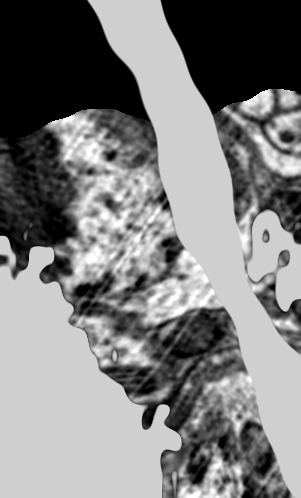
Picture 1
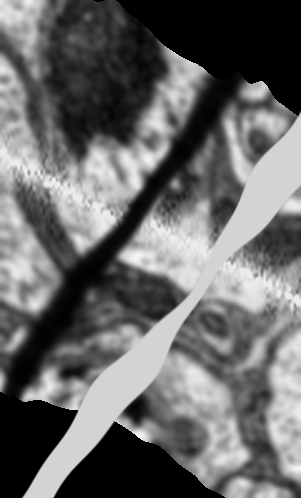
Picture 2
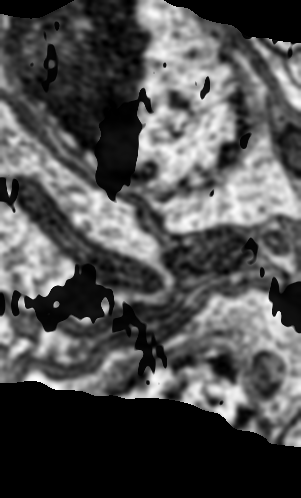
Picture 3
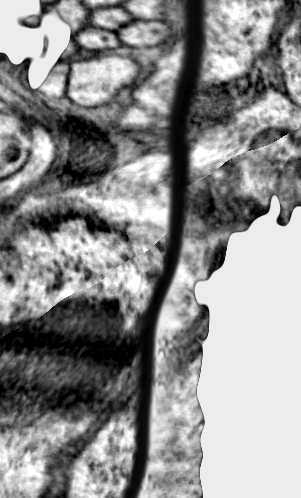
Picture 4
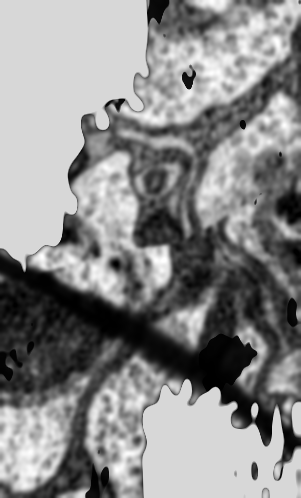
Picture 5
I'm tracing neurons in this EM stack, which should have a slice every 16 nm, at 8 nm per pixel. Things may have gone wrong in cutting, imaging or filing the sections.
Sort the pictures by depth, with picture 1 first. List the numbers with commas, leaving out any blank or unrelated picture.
1, 4, 3, 2, 5

